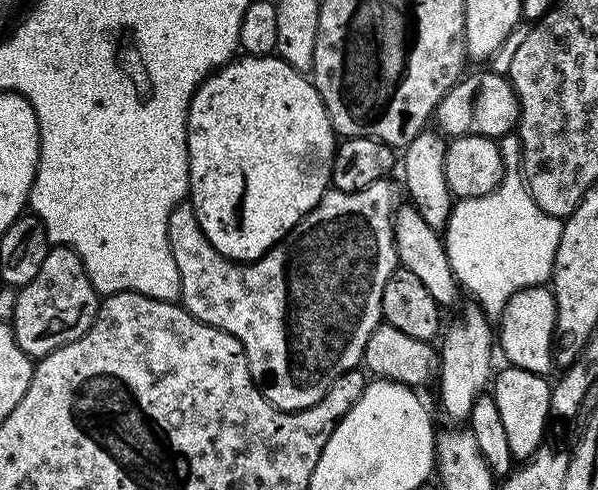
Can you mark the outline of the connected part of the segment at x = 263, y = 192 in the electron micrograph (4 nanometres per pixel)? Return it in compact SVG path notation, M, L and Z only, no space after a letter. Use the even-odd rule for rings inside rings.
M276 54L255 56L242 55L234 58L229 63L218 68L210 74L197 88L197 93L189 99L189 121L187 122L187 150L189 151L189 195L188 199L193 205L199 226L228 260L234 262L252 262L260 260L266 252L270 252L281 239L293 229L317 203L325 197L331 188L331 166L333 155L337 152L339 140L333 131L333 123L329 120L327 110L317 93L317 87L313 85L312 79L306 73L297 72L286 60L282 60Z

